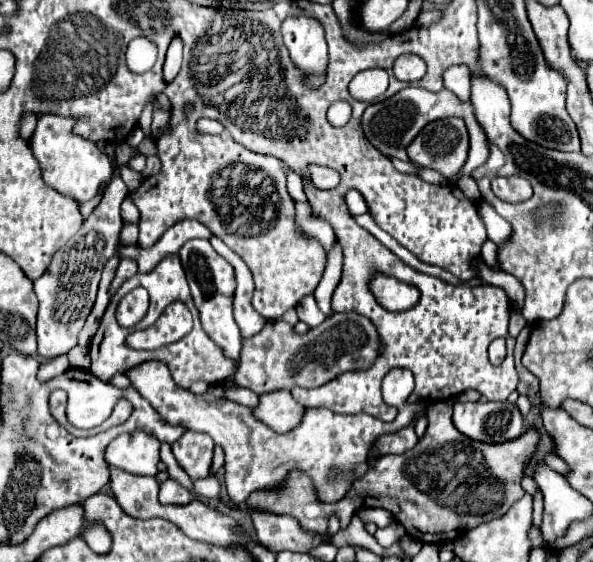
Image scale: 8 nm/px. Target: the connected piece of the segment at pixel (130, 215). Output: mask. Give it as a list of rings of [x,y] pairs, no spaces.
[[[127,197],[125,201],[123,201],[123,207],[121,207],[121,217],[123,217],[123,221],[127,223],[137,223],[139,221],[139,211],[137,211],[137,207],[133,205],[133,201]]]

